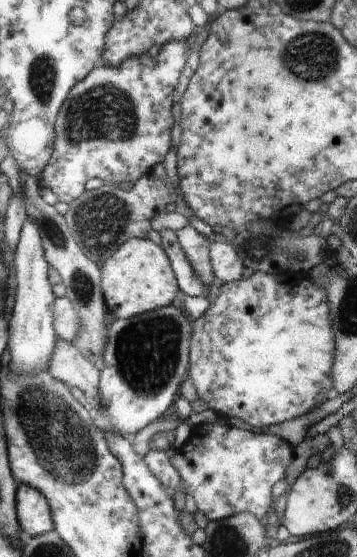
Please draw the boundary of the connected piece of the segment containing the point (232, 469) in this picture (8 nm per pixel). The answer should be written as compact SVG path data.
M224 422L203 423L193 428L189 440L179 449L176 449L175 454L170 457L170 461L173 468L180 474L182 480L181 483L185 486L187 494L191 494L195 499L198 511L203 512L210 521L228 519L230 516L239 514L240 512L250 512L256 517L263 518L263 514L267 512L267 508L269 508L269 504L271 504L271 488L273 488L273 484L279 482L281 478L285 478L285 474L287 474L287 466L293 462L293 450L291 450L291 446L289 446L285 440L277 435L246 431L238 429L231 424L225 424Z

